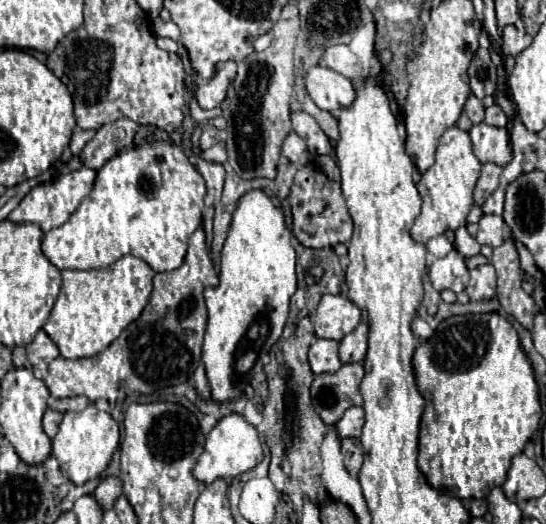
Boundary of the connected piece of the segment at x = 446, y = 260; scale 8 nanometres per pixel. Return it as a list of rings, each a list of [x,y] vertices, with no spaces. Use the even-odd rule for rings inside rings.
[[[458,250],[448,252],[440,260],[434,260],[428,276],[430,276],[432,286],[438,292],[452,290],[456,294],[460,294],[468,286],[468,280],[470,280],[470,274],[466,268],[466,258]]]

